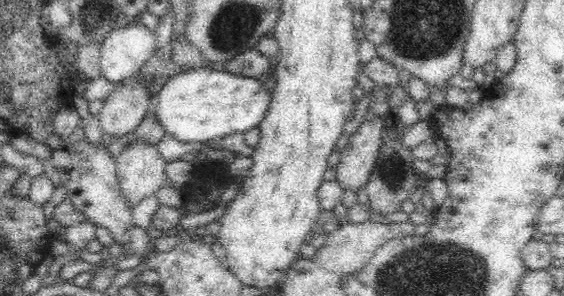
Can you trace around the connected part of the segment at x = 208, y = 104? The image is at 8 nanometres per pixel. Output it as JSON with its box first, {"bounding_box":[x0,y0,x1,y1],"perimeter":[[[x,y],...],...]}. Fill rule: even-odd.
{"bounding_box":[151,68,271,144],"perimeter":[[[213,68],[177,72],[156,94],[151,111],[164,133],[176,141],[184,144],[210,143],[259,126],[271,98],[271,92],[264,87],[264,80],[236,76]]]}

